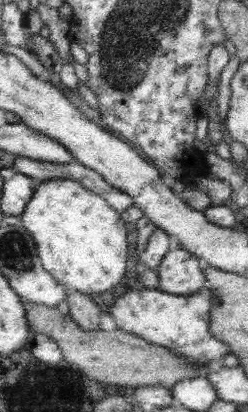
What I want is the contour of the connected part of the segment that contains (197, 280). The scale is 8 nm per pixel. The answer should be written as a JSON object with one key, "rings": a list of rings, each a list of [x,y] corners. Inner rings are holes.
{"rings":[[[182,248],[169,252],[158,267],[161,291],[171,294],[200,293],[208,285],[204,262]]]}

